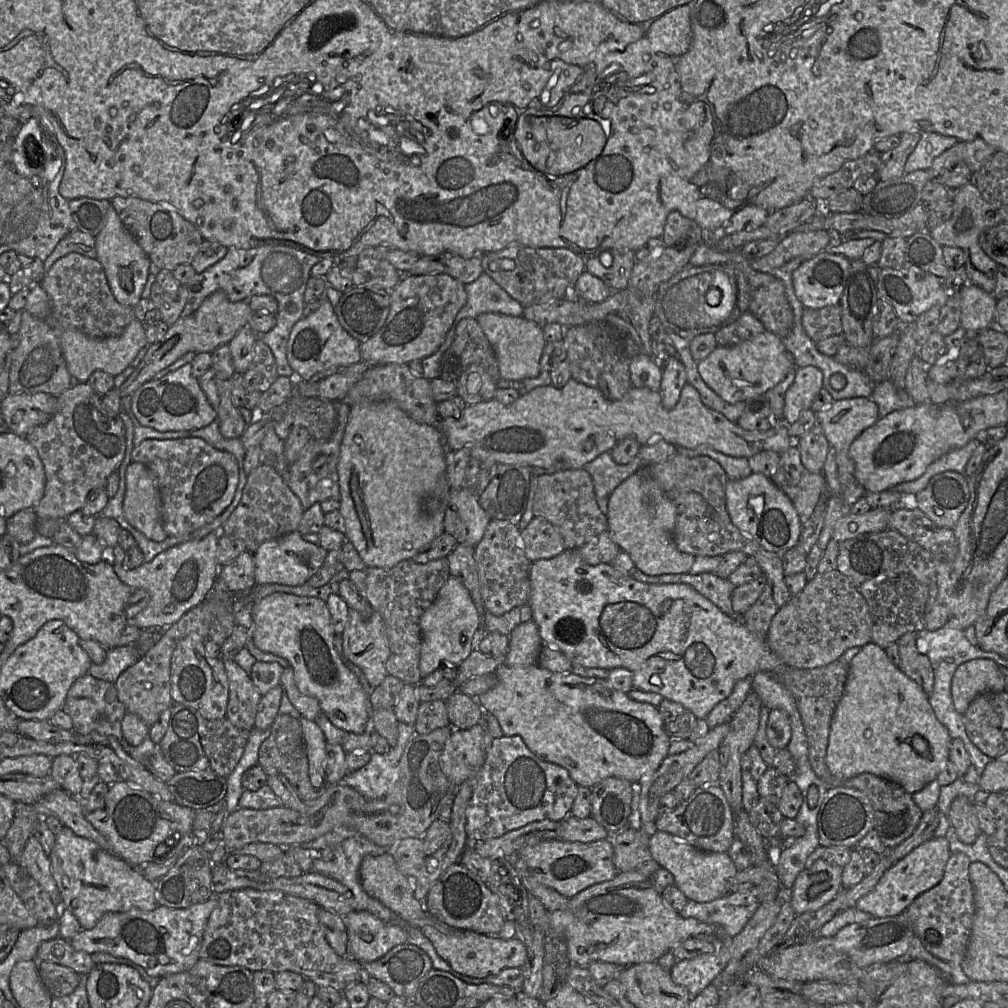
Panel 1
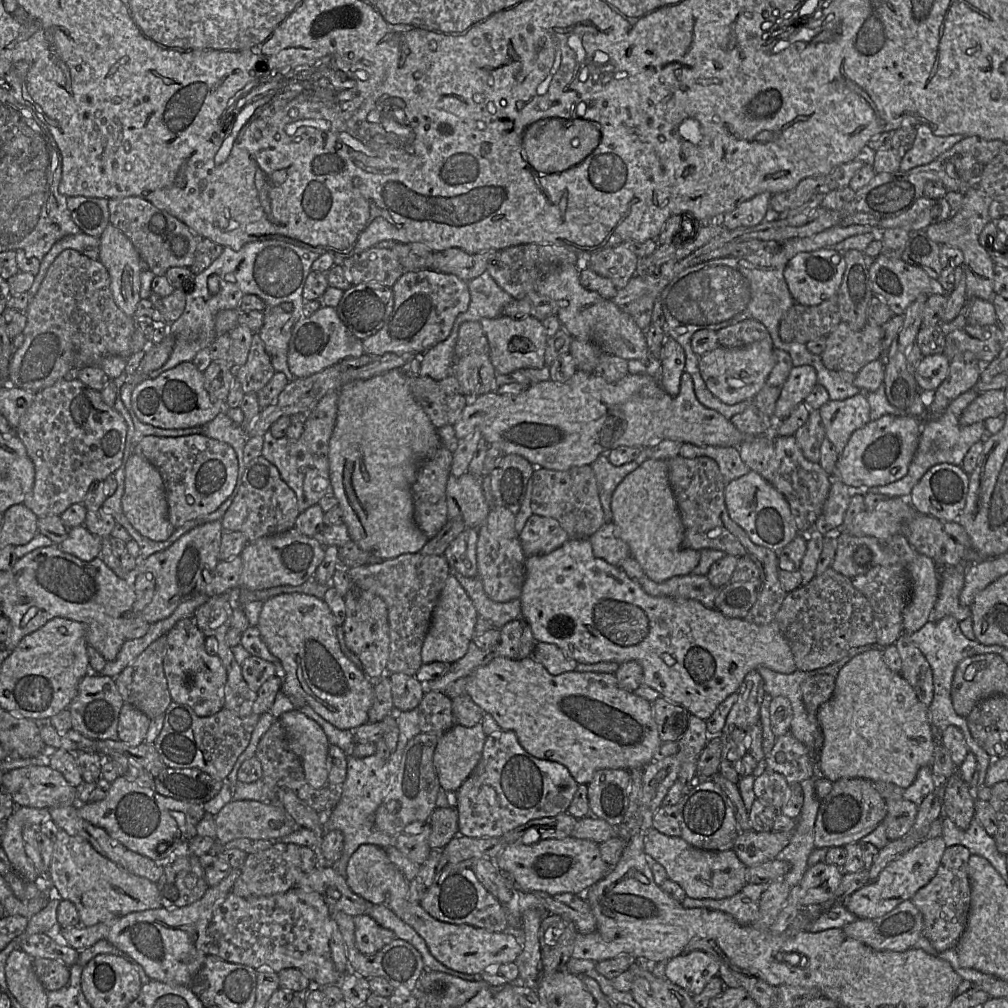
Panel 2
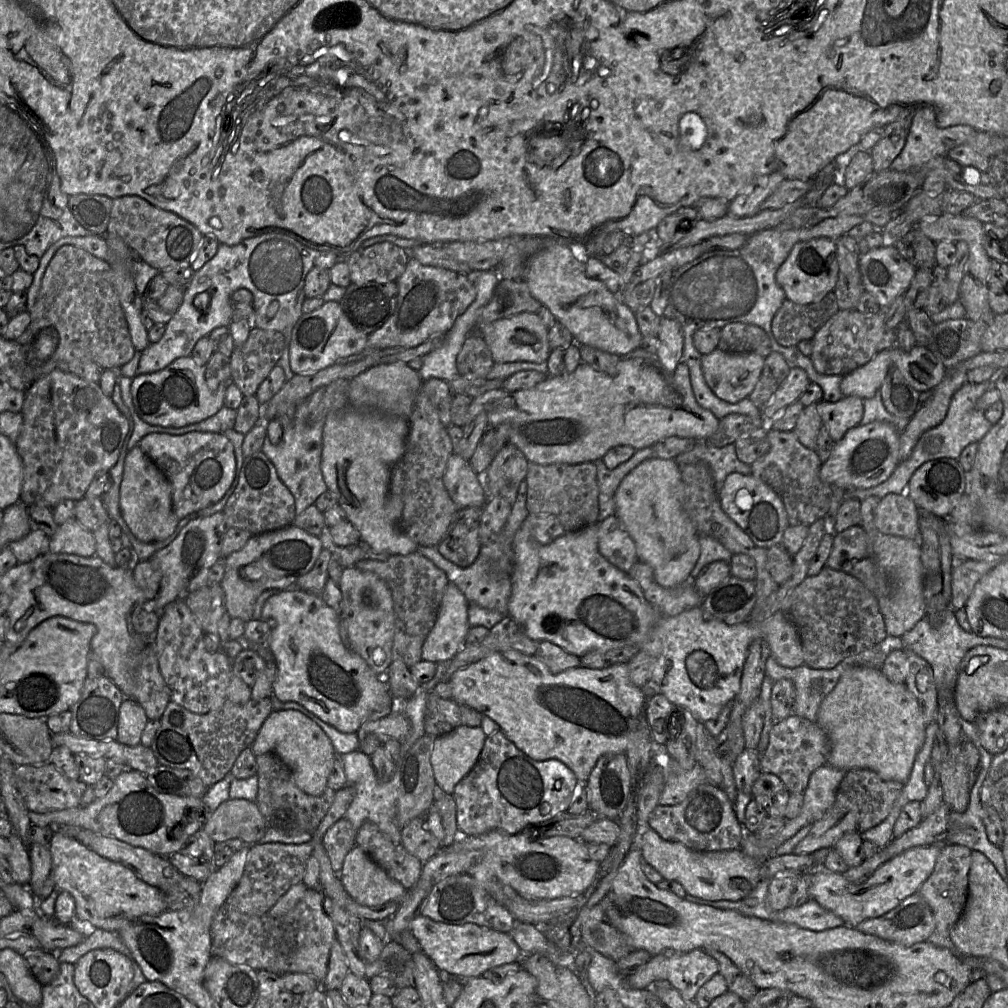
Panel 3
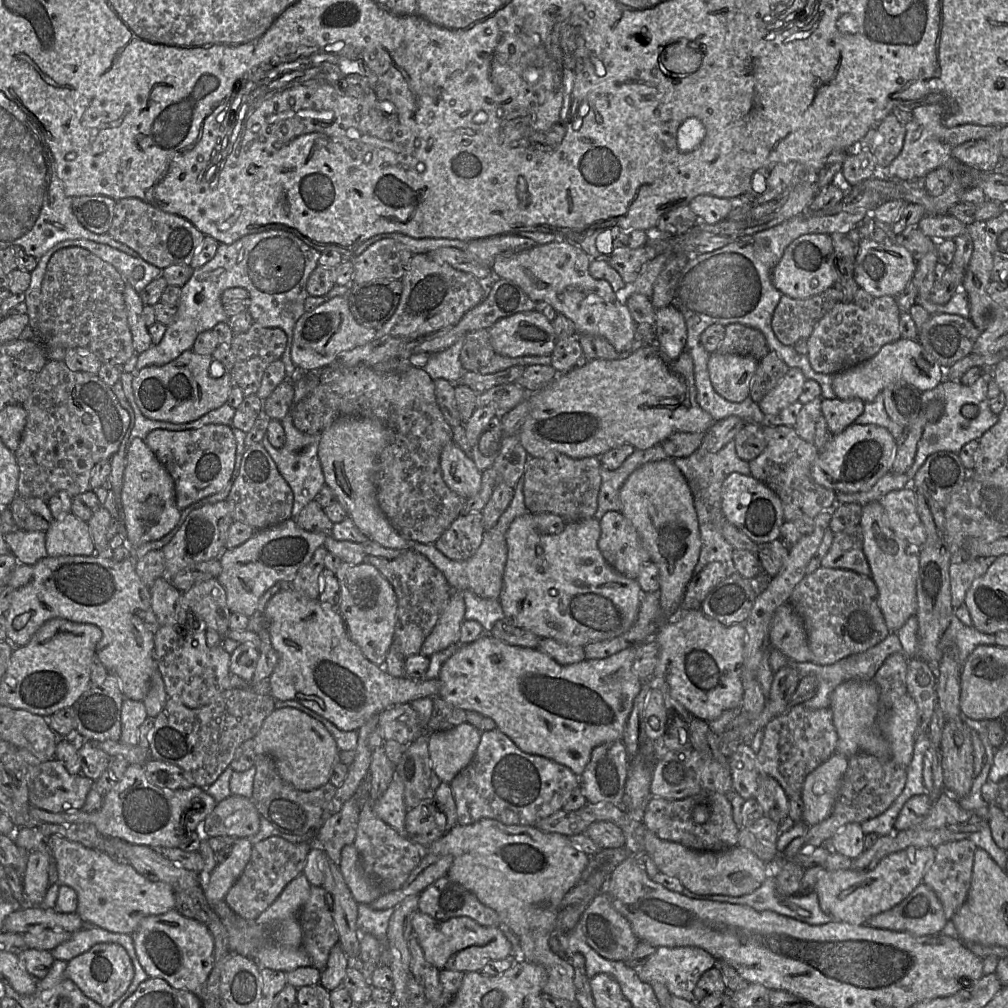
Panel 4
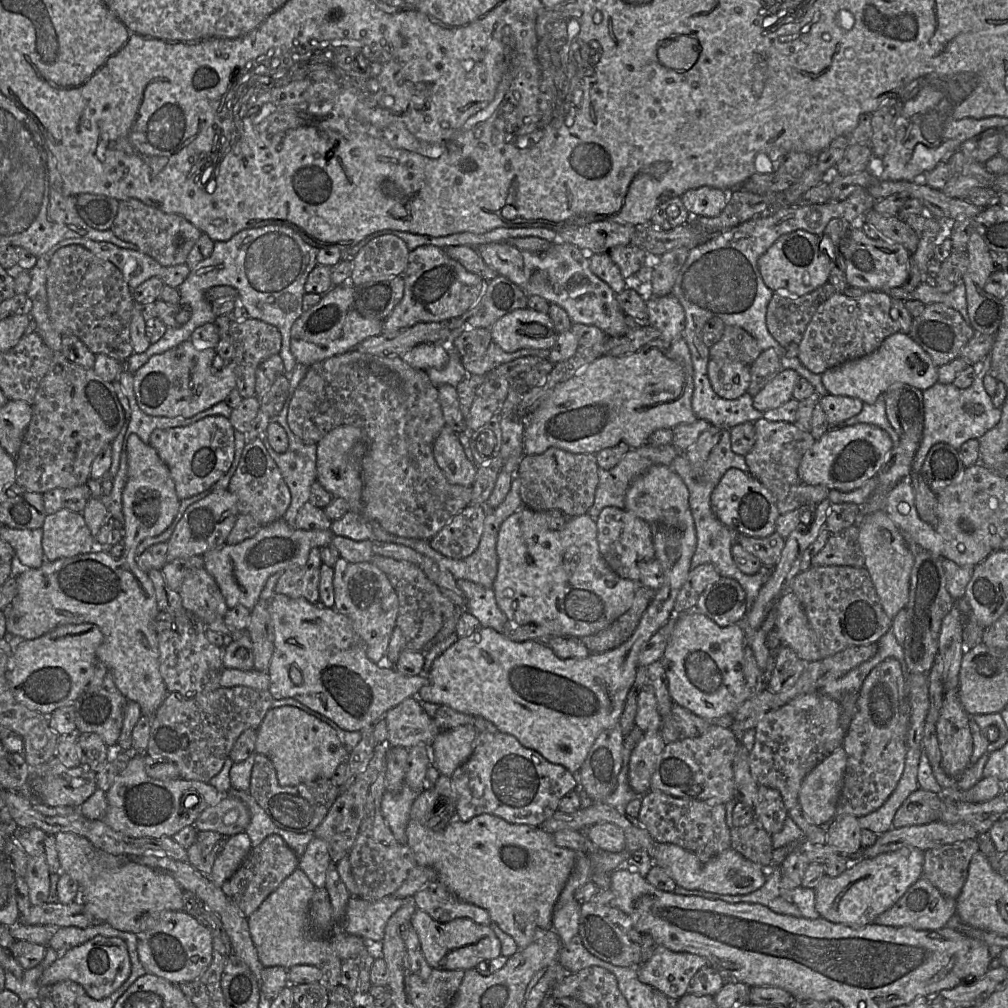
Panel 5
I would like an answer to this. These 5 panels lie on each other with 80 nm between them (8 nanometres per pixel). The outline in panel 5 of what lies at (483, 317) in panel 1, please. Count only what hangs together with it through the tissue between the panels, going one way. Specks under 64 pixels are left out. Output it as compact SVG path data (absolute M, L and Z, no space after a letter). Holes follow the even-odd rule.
M529 307L501 317L490 331L492 341L506 352L525 348L550 350L558 335L548 313Z

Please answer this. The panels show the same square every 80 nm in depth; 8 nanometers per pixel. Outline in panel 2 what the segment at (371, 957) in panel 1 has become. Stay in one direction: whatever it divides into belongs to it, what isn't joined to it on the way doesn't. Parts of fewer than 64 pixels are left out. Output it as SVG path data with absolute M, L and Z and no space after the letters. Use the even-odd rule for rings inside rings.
M368 914L354 916L353 920L356 946L365 955L373 955L397 939L393 931L380 926Z

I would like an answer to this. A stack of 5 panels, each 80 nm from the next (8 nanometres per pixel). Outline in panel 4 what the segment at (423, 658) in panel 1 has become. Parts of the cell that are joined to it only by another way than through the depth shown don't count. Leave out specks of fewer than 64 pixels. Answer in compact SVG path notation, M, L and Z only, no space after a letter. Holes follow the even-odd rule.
M453 590L448 605L443 610L430 635L425 639L420 654L430 657L460 641L461 625L465 620L465 601L461 592Z

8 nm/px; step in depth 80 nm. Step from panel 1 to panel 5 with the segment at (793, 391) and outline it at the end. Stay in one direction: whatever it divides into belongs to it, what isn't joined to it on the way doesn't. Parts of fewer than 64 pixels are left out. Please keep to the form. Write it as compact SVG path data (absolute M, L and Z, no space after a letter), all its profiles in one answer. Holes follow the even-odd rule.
M784 369L753 397L753 406L765 412L777 408L793 398L793 389L801 376L792 369Z

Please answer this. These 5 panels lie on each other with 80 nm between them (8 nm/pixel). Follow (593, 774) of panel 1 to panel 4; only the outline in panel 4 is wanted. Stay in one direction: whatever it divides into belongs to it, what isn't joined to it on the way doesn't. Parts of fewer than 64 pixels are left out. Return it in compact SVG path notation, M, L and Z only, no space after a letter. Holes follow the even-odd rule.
M485 632L472 643L461 645L457 651L442 665L438 680L440 681L439 697L445 702L465 711L475 711L495 721L497 728L507 735L523 752L542 756L569 768L579 778L587 766L592 750L607 742L622 740L633 702L641 690L642 681L633 671L633 661L638 645L627 647L604 659L584 659L583 661L561 665L539 648L527 648L509 645Z

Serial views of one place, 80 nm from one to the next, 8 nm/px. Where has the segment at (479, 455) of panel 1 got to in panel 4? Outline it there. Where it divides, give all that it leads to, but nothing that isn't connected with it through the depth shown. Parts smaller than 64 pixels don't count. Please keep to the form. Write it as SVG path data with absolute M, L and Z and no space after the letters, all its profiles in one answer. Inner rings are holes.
M658 344L643 346L625 358L619 358L614 360L607 359L594 359L587 361L583 359L579 365L567 373L558 374L557 377L547 385L538 389L537 391L528 391L515 383L502 384L494 386L488 391L478 394L476 401L477 407L484 407L493 405L497 411L497 416L501 417L515 406L517 406L523 400L528 400L530 403L530 410L526 417L524 424L521 426L518 436L520 442L530 457L542 458L549 452L559 452L565 454L574 459L581 459L586 457L600 457L610 449L619 447L623 444L630 444L635 449L644 450L654 445L660 444L663 440L669 437L675 432L686 432L686 433L705 433L716 421L712 416L704 411L697 402L697 388L695 385L694 378L694 365L690 353L684 350L676 360L670 360L664 351L659 347Z

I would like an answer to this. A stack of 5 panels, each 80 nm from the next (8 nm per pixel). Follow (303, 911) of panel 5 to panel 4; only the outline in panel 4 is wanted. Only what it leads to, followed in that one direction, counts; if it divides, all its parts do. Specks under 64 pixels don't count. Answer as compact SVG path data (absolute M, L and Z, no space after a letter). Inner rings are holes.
M301 873L289 882L279 897L255 919L257 924L272 928L271 939L275 941L273 946L265 946L257 953L255 962L258 967L288 973L299 967L312 966L310 957L302 947L302 929L298 921L298 914L307 902L310 891L311 885L304 873Z

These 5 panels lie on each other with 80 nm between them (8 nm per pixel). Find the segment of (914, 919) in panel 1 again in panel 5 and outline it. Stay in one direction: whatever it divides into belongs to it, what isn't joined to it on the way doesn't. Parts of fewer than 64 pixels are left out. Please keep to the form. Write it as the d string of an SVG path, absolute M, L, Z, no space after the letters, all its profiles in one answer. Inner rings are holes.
M966 839L923 851L923 877L948 898L957 899L967 880L972 856L979 851L977 839Z

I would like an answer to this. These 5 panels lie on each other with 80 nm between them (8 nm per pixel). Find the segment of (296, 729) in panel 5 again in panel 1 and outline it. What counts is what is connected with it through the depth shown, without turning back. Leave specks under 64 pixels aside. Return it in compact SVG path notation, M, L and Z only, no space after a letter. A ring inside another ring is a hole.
M300 717L298 720L307 751L310 782L315 789L324 789L327 786L325 774L327 742L324 733L315 721L304 717Z

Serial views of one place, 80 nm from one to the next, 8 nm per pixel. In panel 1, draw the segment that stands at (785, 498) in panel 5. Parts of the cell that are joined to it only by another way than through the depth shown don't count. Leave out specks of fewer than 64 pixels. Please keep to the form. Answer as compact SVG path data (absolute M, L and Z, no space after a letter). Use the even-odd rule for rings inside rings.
M796 445L780 454L777 469L769 478L790 498L802 526L811 517L821 494L827 490L822 473L812 473L804 467Z

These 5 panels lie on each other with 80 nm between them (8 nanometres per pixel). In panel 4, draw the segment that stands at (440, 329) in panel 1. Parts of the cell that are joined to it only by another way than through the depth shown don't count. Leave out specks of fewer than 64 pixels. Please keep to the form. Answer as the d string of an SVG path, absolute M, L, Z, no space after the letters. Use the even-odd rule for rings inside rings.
M414 254L401 278L403 290L393 316L378 330L378 337L417 339L456 325L486 296L486 283L472 274L439 263L427 254Z

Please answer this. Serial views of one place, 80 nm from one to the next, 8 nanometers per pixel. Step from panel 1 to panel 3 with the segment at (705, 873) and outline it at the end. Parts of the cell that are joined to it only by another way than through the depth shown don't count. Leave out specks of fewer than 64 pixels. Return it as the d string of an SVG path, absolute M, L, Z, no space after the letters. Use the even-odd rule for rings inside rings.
M648 828L642 835L641 851L643 859L664 879L678 881L687 894L704 900L741 900L762 880L762 862L747 856L740 849L720 852L696 851L680 842L664 840L653 829Z

